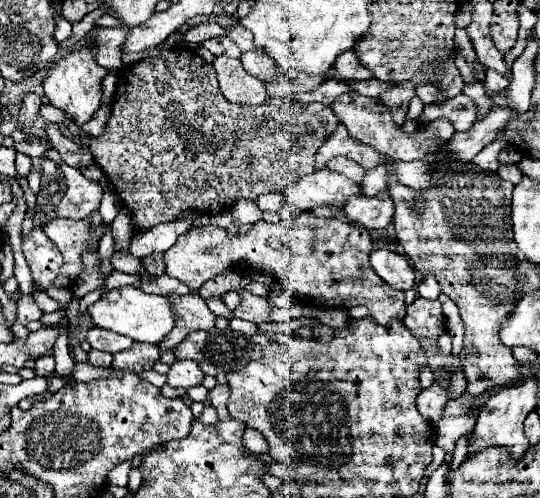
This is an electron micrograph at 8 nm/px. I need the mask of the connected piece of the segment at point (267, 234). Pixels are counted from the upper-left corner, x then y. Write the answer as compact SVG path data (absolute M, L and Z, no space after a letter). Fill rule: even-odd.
M304 211L290 223L258 221L244 235L230 235L226 229L214 225L196 227L194 233L180 235L178 245L164 251L164 265L166 275L180 279L194 291L198 291L208 279L232 269L232 265L250 265L250 271L276 277L298 301L318 301L320 307L340 309L364 305L376 323L388 325L392 319L402 321L406 315L404 291L392 289L376 275L370 265L370 253L374 249L376 247L368 229L360 227L360 223L318 219L310 211ZM256 231L260 231L260 235L256 235Z

